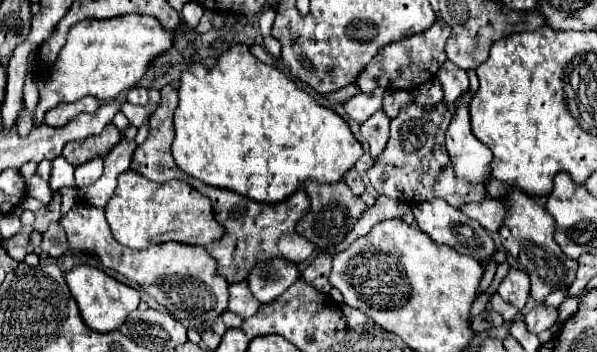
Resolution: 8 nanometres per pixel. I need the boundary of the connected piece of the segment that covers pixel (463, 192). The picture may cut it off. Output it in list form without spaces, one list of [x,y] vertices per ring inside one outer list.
[[[415,102],[405,104],[399,116],[391,120],[391,136],[383,154],[379,154],[375,164],[367,170],[373,188],[383,196],[391,196],[407,204],[443,198],[453,208],[461,208],[463,204],[485,200],[485,188],[479,190],[479,186],[467,186],[467,182],[459,182],[451,170],[451,158],[447,158],[447,148],[443,146],[449,122],[451,112],[443,102],[431,108],[421,108]]]

